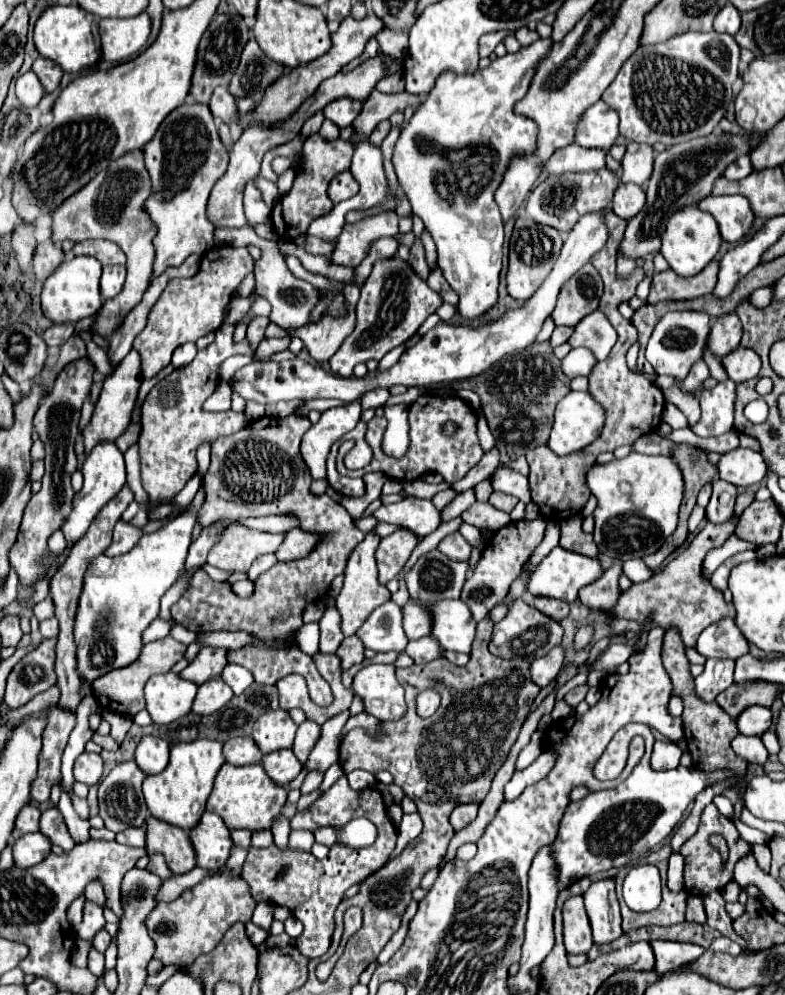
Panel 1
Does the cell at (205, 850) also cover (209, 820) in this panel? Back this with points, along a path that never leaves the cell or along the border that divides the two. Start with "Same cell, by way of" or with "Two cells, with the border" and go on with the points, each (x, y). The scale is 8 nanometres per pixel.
Same cell, by way of (211, 837)

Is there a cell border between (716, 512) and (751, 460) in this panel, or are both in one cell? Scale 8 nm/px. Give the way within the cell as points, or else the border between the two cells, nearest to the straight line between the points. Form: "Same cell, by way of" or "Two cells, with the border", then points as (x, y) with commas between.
Two cells, with the border (717, 476), (720, 479), (727, 481), (728, 483), (732, 483), (732, 485), (735, 485), (739, 490)

